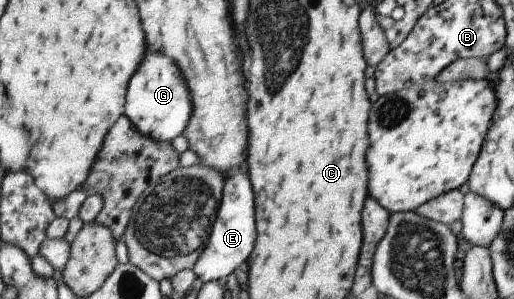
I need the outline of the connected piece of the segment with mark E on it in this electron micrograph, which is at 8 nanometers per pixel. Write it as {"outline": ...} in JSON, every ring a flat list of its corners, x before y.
{"outline":[[237,171,231,177,226,177,222,204,217,211,215,225,211,224,211,237,202,257,197,259,195,271,199,279,206,282,224,281,227,275,235,273,237,269,245,268,251,251,255,249,257,241,257,227,255,227,255,193,247,171]]}

